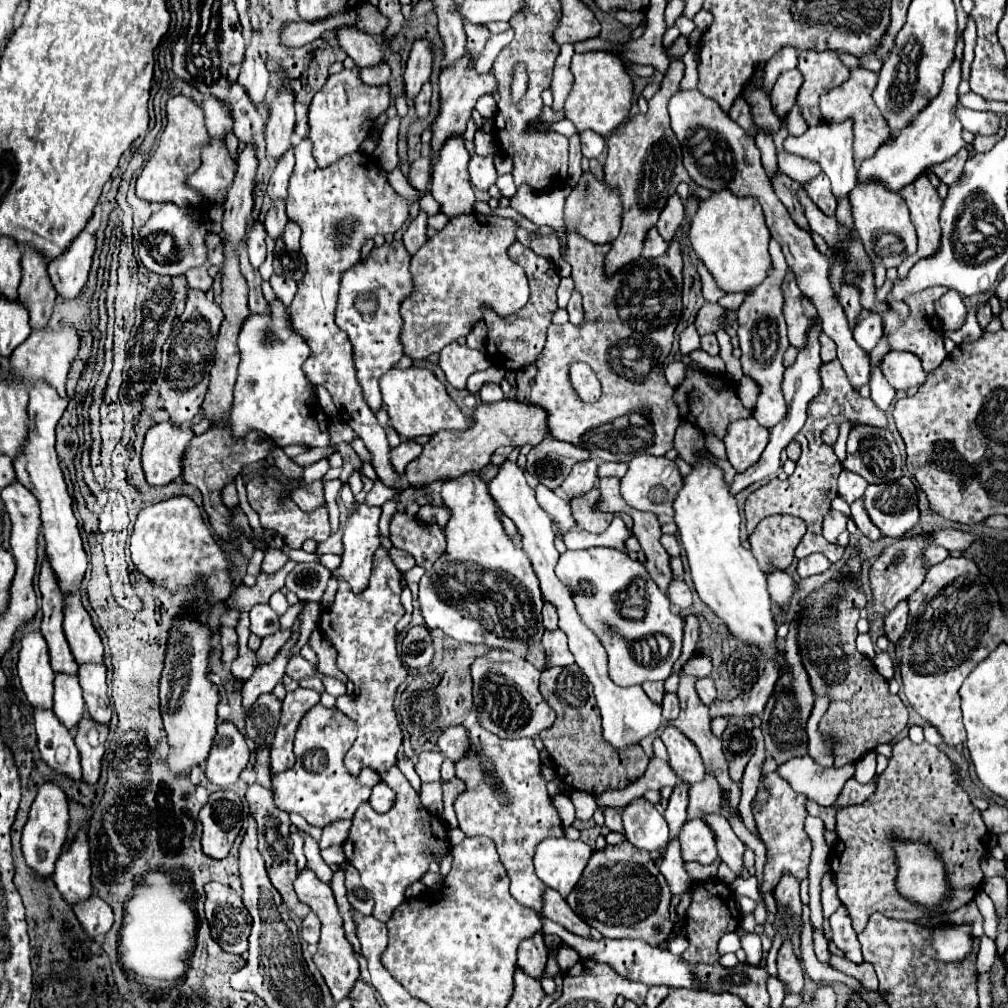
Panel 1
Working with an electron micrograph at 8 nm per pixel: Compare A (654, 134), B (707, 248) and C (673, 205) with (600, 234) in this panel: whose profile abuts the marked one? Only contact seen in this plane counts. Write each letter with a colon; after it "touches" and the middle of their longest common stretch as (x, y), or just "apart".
A: touches (621, 206)
B: apart
C: apart

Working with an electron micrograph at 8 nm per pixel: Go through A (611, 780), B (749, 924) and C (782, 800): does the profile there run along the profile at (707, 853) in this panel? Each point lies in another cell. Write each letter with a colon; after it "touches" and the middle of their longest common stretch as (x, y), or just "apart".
A: apart
B: apart
C: apart

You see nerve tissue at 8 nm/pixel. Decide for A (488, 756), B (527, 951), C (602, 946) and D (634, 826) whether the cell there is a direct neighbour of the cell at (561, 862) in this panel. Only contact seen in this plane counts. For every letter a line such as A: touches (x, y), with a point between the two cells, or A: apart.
A: touches (534, 855)
B: apart
C: apart
D: apart

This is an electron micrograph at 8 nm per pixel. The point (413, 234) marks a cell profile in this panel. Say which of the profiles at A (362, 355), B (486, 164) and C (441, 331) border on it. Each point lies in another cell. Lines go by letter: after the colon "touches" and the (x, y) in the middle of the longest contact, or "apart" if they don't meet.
A: touches (406, 249)
B: apart
C: touches (420, 247)

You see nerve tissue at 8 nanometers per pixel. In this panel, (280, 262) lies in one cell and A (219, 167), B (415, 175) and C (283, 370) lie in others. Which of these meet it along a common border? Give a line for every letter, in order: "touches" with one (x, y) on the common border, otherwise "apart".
A: apart
B: apart
C: apart

